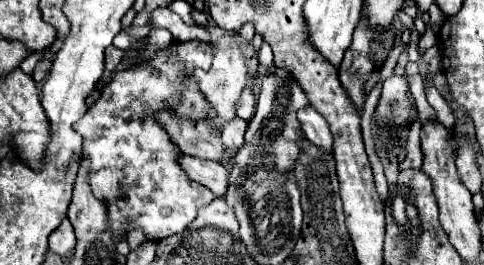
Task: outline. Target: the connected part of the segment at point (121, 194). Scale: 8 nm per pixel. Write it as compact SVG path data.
M195 40L177 42L171 48L159 50L149 62L117 72L73 126L83 136L83 156L91 160L91 190L107 202L115 242L133 228L143 228L153 240L183 232L197 218L199 208L211 204L215 198L209 188L193 182L181 170L177 164L177 146L155 120L161 108L169 108L173 114L189 120L205 120L215 114L193 80L195 68L209 70L209 50L211 44Z

